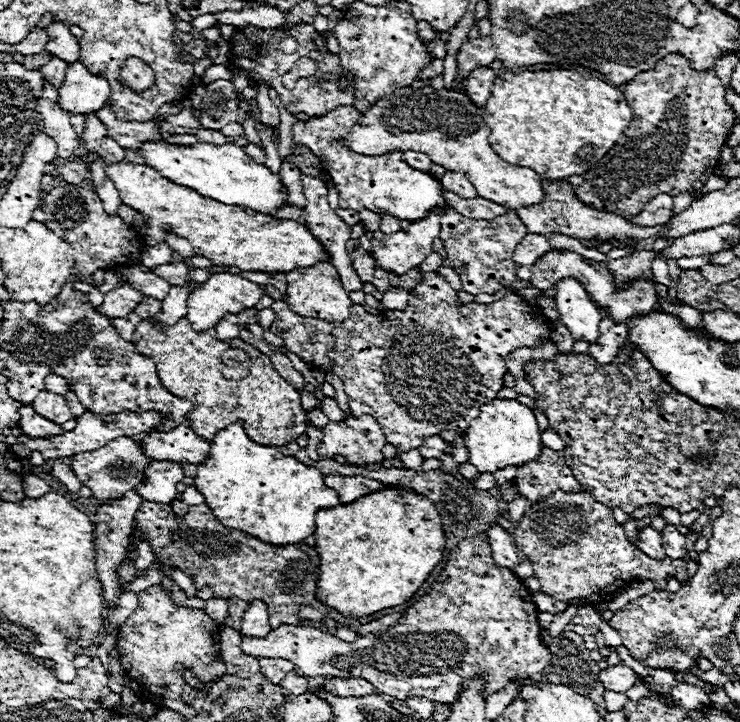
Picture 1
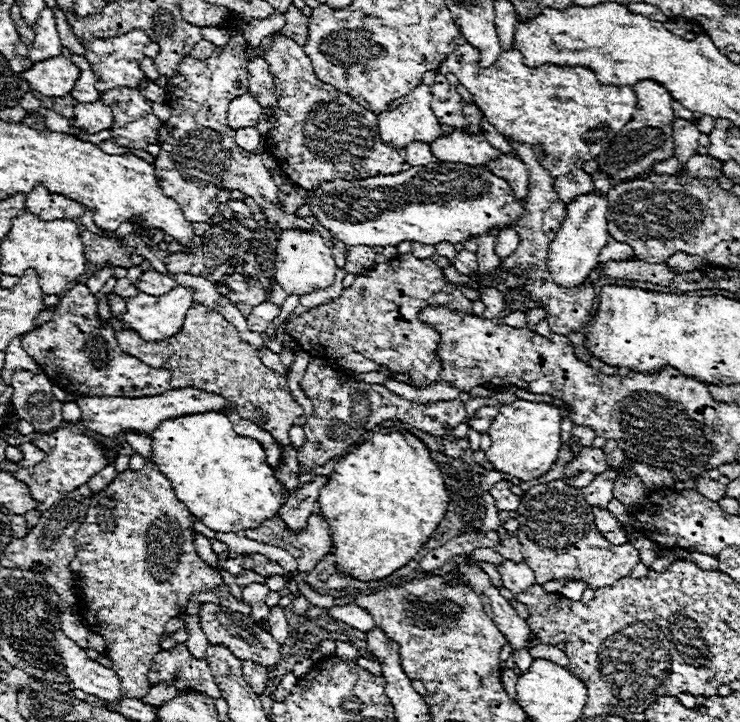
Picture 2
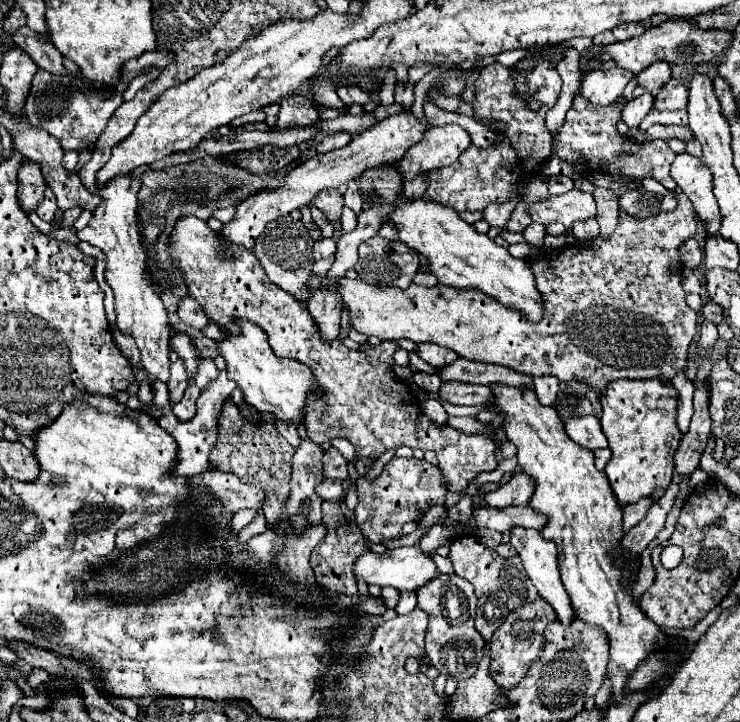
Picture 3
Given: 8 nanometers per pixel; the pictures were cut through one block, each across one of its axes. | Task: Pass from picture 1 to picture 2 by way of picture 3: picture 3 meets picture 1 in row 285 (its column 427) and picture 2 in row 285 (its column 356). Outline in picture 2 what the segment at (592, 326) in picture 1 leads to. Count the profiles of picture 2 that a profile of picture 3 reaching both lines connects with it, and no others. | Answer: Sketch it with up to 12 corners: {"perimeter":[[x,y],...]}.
{"perimeter":[[608,200],[566,206],[546,266],[558,286],[580,286],[608,244]]}

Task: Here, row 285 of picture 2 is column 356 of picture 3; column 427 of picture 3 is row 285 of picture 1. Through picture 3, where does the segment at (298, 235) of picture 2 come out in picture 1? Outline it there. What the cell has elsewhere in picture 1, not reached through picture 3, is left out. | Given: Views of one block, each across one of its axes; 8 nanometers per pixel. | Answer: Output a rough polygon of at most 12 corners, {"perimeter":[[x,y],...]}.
{"perimeter":[[330,262],[286,274],[286,302],[306,318],[342,322],[350,298]]}

